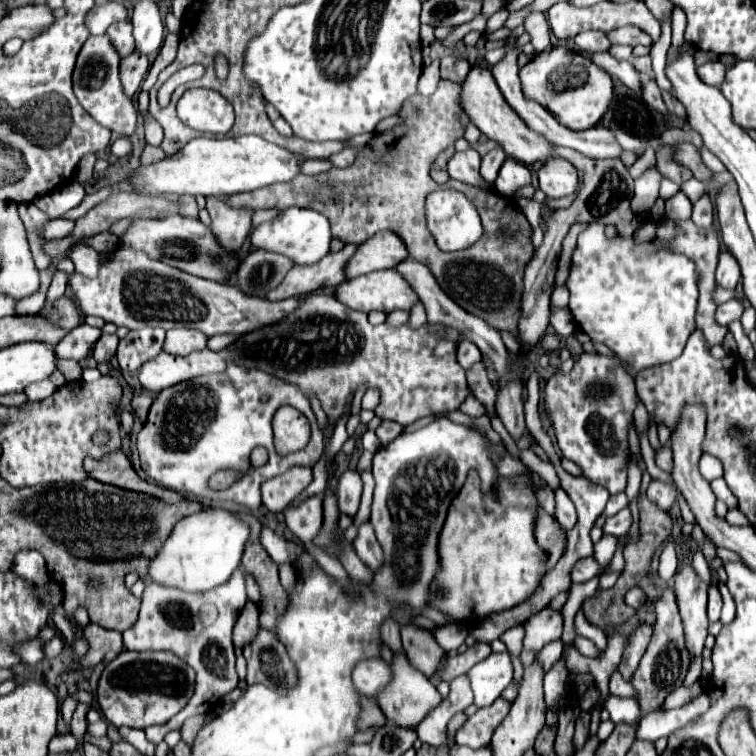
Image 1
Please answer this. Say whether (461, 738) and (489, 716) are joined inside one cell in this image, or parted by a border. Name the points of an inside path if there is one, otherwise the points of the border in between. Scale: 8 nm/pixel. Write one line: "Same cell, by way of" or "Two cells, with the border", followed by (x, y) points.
Same cell, by way of (471, 724)

